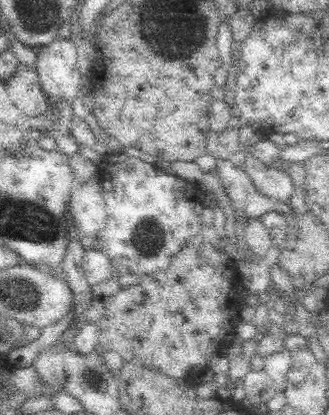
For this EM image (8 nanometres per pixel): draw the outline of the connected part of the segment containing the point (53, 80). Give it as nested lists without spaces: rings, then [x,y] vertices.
[[[59,39],[36,49],[38,79],[55,105],[61,97],[72,101],[80,94],[78,50],[70,39]]]

